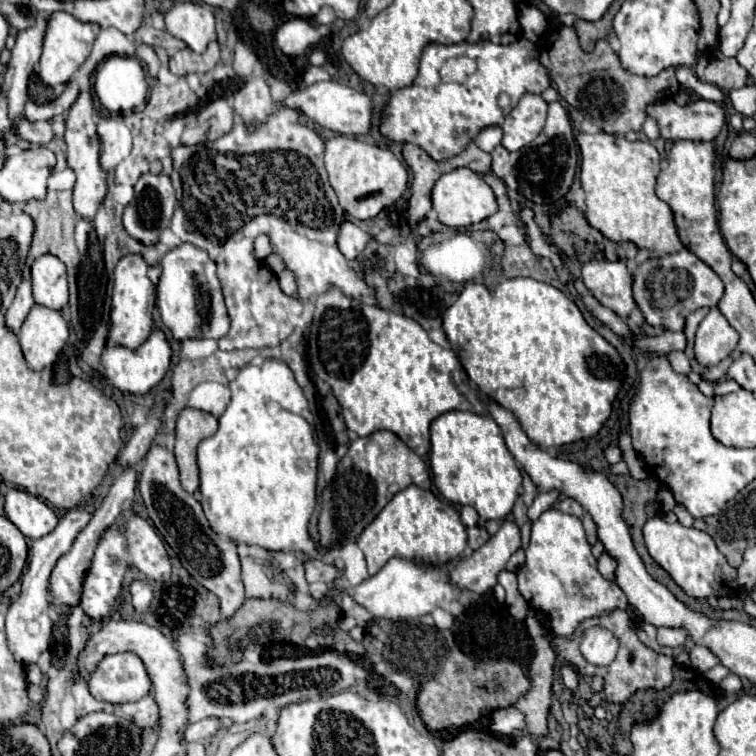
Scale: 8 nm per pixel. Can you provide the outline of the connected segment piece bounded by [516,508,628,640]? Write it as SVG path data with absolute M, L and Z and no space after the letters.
M548 508L532 524L530 546L526 550L526 562L518 568L518 590L528 602L530 610L542 616L548 638L572 638L574 630L586 620L612 614L614 610L626 610L628 598L618 590L616 582L600 576L596 570L596 558L592 556L580 518L564 514L556 508Z

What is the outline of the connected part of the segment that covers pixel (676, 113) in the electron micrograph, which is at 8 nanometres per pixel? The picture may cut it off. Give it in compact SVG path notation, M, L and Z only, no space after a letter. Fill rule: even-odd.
M674 100L652 102L646 114L658 122L664 140L712 140L726 122L724 106L708 100L696 100L686 106L678 106Z

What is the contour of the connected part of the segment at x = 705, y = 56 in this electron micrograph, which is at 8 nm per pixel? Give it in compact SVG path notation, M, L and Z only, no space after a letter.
M718 48L702 52L694 70L702 82L716 84L722 92L742 88L746 86L746 80L748 80L748 74L738 64L738 60L726 58Z

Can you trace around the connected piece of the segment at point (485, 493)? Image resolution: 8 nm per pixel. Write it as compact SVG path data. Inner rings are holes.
M452 410L432 422L430 434L430 468L438 492L452 504L472 506L480 516L480 526L488 520L502 522L518 498L522 474L506 448L500 426L490 416Z

